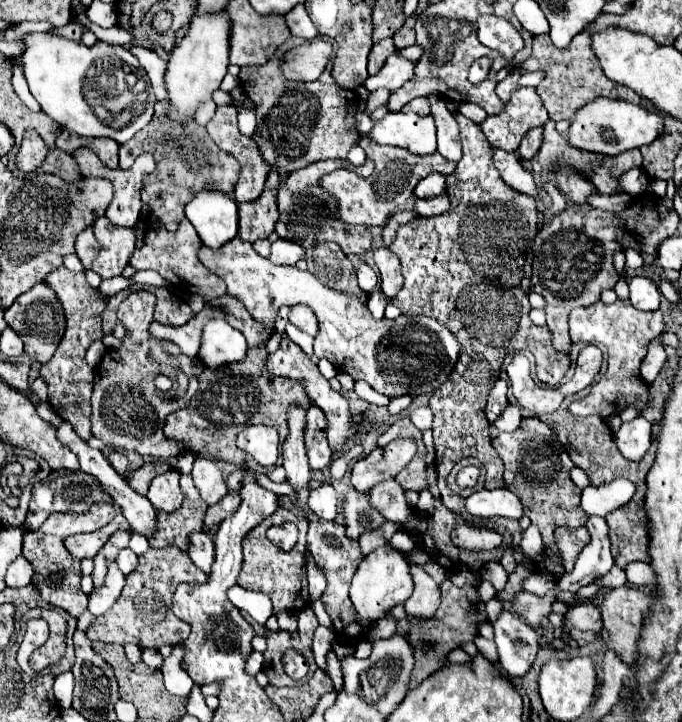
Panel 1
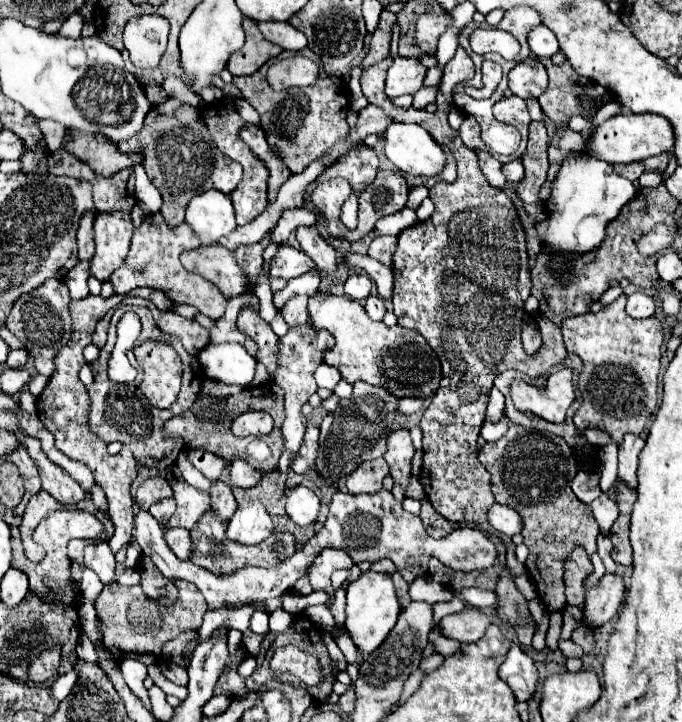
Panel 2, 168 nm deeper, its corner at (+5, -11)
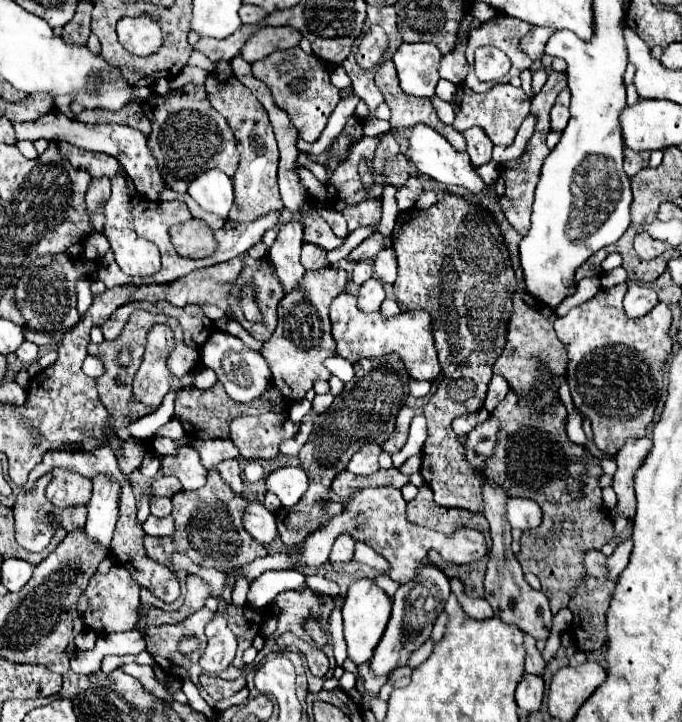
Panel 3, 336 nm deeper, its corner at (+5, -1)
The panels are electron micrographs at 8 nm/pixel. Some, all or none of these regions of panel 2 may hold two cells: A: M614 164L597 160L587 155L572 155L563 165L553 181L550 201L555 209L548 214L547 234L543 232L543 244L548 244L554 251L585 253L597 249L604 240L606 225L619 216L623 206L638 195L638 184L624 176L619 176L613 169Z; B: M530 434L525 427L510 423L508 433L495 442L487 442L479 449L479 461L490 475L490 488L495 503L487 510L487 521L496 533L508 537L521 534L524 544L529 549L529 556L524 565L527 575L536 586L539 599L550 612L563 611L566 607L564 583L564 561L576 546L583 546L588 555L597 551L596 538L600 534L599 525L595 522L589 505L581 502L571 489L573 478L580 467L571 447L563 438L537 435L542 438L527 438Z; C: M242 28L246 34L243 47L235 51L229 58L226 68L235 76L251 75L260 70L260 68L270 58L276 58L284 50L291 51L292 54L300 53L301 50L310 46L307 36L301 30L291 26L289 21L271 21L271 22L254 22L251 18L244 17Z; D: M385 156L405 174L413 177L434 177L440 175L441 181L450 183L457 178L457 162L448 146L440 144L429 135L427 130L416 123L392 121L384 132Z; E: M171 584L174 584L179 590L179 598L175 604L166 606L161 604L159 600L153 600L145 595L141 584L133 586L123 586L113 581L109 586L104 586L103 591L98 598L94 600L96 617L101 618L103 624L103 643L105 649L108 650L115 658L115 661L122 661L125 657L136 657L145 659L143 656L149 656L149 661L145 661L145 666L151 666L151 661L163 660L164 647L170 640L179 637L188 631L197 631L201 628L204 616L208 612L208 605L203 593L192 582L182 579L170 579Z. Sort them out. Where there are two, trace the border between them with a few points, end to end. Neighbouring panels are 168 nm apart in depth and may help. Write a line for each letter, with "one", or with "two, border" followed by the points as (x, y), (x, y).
A: one
B: two, border (495, 503), (504, 503), (512, 507), (520, 515), (523, 524), (520, 533)
C: two, border (258, 23), (257, 26), (260, 33), (283, 50)
D: two, border (440, 144), (444, 154), (444, 164), (439, 172), (440, 174)
E: one

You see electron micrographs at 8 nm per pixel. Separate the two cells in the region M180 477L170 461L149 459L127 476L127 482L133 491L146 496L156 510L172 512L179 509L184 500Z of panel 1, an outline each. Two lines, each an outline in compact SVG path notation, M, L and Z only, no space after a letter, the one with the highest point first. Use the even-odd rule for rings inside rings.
M149 459L144 465L137 468L132 475L127 476L127 482L136 493L147 495L152 479L157 475L169 472L174 465L167 460Z
M174 468L152 479L147 495L158 511L172 512L181 507L184 497L180 490L181 474Z

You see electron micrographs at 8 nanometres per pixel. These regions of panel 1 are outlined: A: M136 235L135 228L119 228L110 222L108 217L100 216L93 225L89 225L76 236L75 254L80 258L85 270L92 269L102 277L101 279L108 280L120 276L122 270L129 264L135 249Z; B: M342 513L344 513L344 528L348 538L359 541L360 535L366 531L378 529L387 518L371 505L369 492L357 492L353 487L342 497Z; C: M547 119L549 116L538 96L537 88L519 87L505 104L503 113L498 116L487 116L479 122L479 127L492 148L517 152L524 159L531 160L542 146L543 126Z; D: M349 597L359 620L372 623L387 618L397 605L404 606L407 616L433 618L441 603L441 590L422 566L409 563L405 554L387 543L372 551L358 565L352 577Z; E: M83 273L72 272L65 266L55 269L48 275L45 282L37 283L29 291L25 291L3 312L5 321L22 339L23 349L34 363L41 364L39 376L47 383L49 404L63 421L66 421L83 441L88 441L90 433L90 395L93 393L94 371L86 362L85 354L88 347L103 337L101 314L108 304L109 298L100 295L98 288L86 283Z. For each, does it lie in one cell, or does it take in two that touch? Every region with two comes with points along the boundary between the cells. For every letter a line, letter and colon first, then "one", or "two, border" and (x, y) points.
A: two, border (93, 225), (92, 232), (99, 249), (92, 261), (91, 268)
B: one
C: two, border (542, 126), (532, 128), (519, 142), (517, 151)
D: two, border (411, 564), (408, 572), (413, 583), (413, 589), (403, 604)
E: two, border (45, 282), (53, 290), (63, 308), (65, 330), (51, 357), (41, 365)

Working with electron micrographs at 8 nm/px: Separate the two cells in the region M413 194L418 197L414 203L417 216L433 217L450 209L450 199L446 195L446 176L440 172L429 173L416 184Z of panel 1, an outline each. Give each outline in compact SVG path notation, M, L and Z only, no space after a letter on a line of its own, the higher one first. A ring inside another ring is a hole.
M440 172L429 173L413 190L413 194L422 199L431 199L444 193L446 193L446 176Z
M446 193L431 199L417 198L414 203L414 211L417 216L433 217L442 215L450 209L450 199Z

